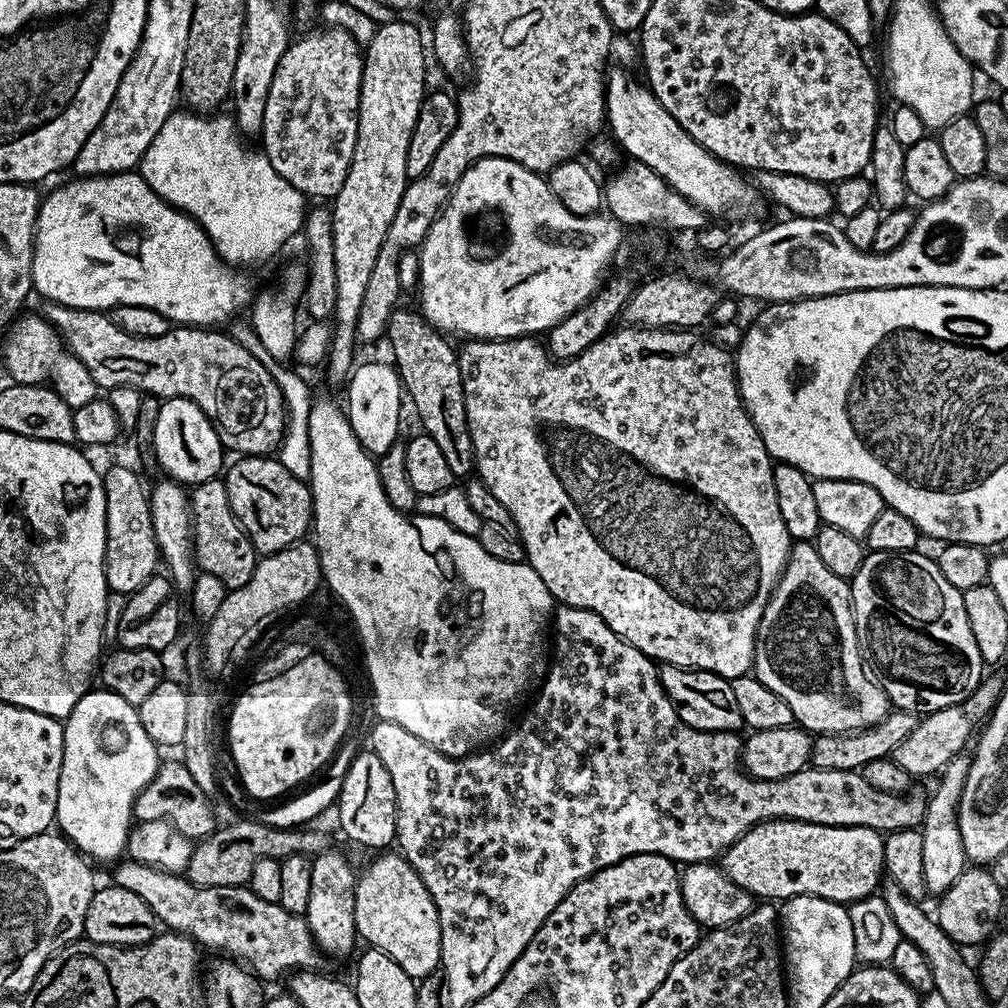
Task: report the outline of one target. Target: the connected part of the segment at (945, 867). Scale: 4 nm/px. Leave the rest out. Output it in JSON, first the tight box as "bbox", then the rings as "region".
{"bbox":[919,755,970,898],"region":[[[967,755],[955,756],[952,761],[939,773],[940,785],[933,790],[932,796],[926,802],[924,822],[919,829],[922,834],[922,878],[926,882],[928,892],[938,898],[969,867],[970,861],[966,850],[962,846],[962,830],[958,828],[958,812],[960,810],[960,799],[962,798],[964,783],[968,777],[968,765],[970,763]]]}

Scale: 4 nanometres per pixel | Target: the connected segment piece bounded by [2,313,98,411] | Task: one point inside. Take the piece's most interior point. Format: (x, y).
(32, 351)

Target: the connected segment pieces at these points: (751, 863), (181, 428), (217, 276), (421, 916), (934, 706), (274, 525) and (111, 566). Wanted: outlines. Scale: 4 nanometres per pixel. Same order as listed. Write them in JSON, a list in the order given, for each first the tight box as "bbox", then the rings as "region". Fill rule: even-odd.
[{"bbox":[722,820,885,906],"region":[[[767,820],[755,824],[722,853],[722,867],[734,883],[754,898],[786,902],[791,896],[821,896],[847,906],[853,900],[873,895],[881,887],[880,876],[885,875],[884,836],[873,828],[862,826],[843,828],[837,824],[811,824],[805,820]]]},{"bbox":[154,396,226,486],"region":[[[181,396],[165,399],[161,403],[157,424],[154,426],[154,446],[159,467],[164,472],[168,471],[165,473],[171,479],[184,486],[195,486],[217,479],[226,464],[226,449],[214,426],[197,404]]]},{"bbox":[32,171,254,326],"region":[[[139,171],[115,172],[113,176],[85,176],[83,178],[72,178],[72,181],[70,181],[69,184],[64,184],[61,188],[54,189],[49,196],[45,195],[43,199],[41,199],[38,218],[36,219],[36,242],[32,250],[32,287],[37,293],[41,292],[41,294],[45,296],[43,298],[45,301],[53,304],[65,304],[68,308],[90,308],[93,310],[111,310],[117,308],[119,304],[150,306],[150,310],[158,310],[158,314],[162,314],[176,326],[224,326],[224,323],[226,323],[227,320],[239,310],[239,308],[247,309],[250,301],[253,299],[254,291],[252,292],[252,284],[243,275],[247,276],[243,271],[237,270],[231,264],[225,264],[224,261],[220,259],[220,255],[216,253],[216,247],[212,245],[212,239],[204,233],[202,226],[198,221],[193,220],[188,213],[180,211],[179,208],[174,208],[172,205],[167,204],[167,202],[164,201],[148,183],[146,183],[144,177],[140,175]]]},{"bbox":[354,854,440,978],"region":[[[380,854],[376,861],[369,866],[365,872],[359,873],[356,882],[356,897],[354,898],[354,922],[356,923],[356,935],[365,945],[382,950],[386,954],[390,954],[390,958],[394,958],[394,962],[398,962],[398,966],[402,966],[402,970],[406,970],[406,974],[410,974],[414,978],[423,978],[440,968],[440,919],[438,918],[438,910],[434,906],[434,902],[430,898],[430,890],[426,890],[426,886],[422,882],[422,878],[412,869],[411,864],[404,859],[403,855],[384,856],[388,854]]]},{"bbox":[850,550,986,714],"region":[[[920,550],[868,552],[858,574],[852,576],[850,587],[856,635],[866,645],[871,663],[872,660],[876,663],[880,671],[879,687],[887,694],[893,709],[927,714],[955,704],[963,705],[972,697],[985,675],[986,665],[978,650],[978,642],[974,642],[970,618],[966,618],[964,594],[942,578],[942,570],[931,555],[923,556]]]},{"bbox":[224,455,312,554],"region":[[[271,455],[244,456],[229,463],[224,485],[230,498],[230,506],[250,538],[257,553],[267,554],[288,548],[303,541],[309,535],[312,523],[312,489],[299,480]]]},{"bbox":[103,464,161,593],"region":[[[116,464],[103,469],[104,493],[106,494],[106,554],[104,573],[109,593],[137,592],[151,576],[157,575],[161,563],[160,548],[154,538],[154,522],[148,505],[149,489],[135,467]]]}]

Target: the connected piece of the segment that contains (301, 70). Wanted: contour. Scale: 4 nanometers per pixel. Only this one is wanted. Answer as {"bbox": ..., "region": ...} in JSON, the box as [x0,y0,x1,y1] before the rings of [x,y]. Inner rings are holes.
{"bbox":[262,26,364,198],"region":[[[331,26],[321,27],[321,32],[312,32],[309,36],[304,36],[301,40],[293,39],[288,45],[288,49],[282,54],[278,62],[278,70],[274,70],[274,82],[270,82],[270,94],[266,98],[266,114],[264,115],[264,130],[262,133],[262,151],[264,156],[298,190],[304,197],[328,196],[334,198],[338,190],[342,190],[342,182],[346,182],[346,174],[350,170],[350,162],[354,158],[354,146],[358,142],[358,114],[360,113],[360,87],[362,86],[362,74],[364,73],[364,58],[361,44],[352,37],[350,33],[341,28]]]}

